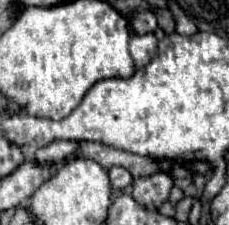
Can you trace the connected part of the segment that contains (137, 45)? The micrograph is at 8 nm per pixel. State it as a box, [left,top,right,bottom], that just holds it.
[130,33,156,69]

